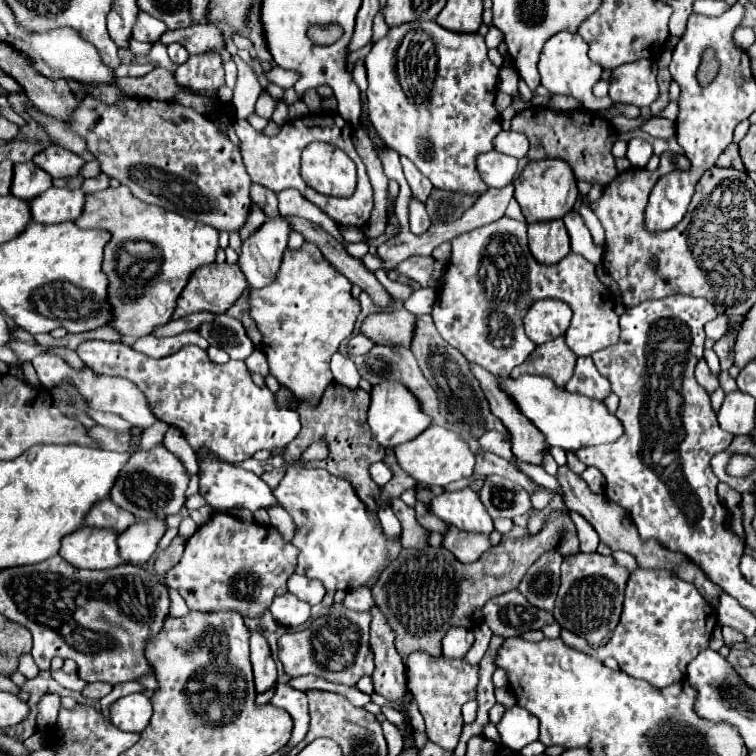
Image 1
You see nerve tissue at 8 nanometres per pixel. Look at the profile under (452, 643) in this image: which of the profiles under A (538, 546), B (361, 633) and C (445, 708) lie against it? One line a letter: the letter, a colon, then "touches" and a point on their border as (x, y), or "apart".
A: touches (446, 633)
B: apart
C: touches (452, 658)

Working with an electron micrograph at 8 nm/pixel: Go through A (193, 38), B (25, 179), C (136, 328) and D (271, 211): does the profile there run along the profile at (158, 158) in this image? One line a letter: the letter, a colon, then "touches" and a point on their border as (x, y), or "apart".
A: apart
B: apart
C: touches (168, 209)
D: touches (250, 194)

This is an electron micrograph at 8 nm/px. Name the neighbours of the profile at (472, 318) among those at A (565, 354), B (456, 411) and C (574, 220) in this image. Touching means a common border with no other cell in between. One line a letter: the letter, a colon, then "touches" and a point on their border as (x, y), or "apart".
A: touches (523, 360)
B: touches (447, 341)
C: touches (583, 257)

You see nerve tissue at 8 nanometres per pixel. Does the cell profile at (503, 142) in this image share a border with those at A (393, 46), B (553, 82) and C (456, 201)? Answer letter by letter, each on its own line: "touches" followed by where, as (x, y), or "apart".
A: touches (495, 138)
B: apart
C: apart

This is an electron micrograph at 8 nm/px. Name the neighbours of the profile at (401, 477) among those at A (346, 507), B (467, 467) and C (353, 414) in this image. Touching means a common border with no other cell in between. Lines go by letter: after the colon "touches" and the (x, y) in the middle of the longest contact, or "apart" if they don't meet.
A: apart
B: touches (402, 467)
C: touches (380, 496)

